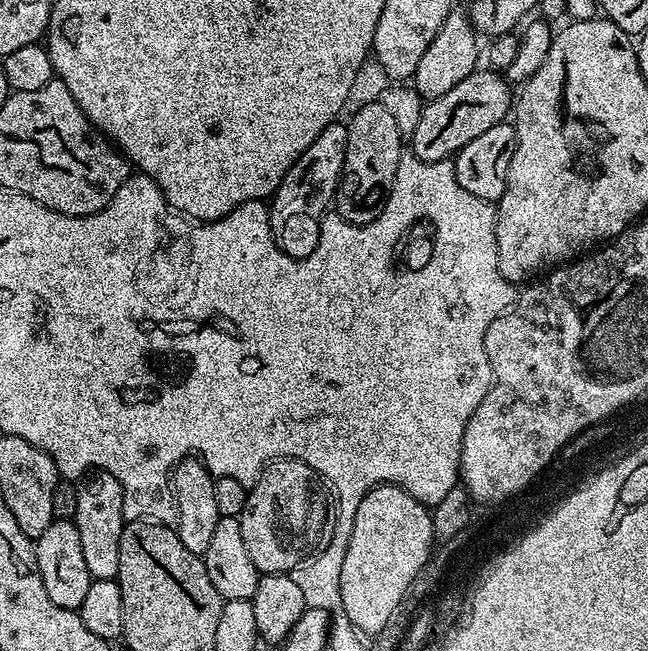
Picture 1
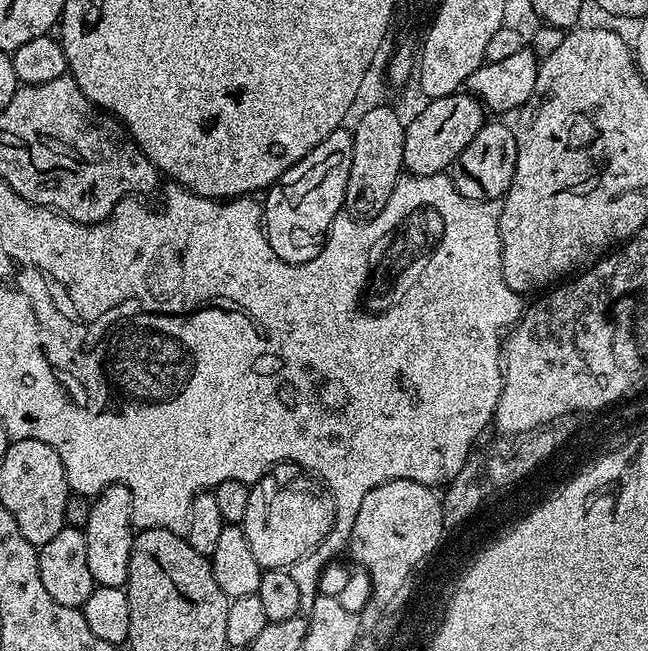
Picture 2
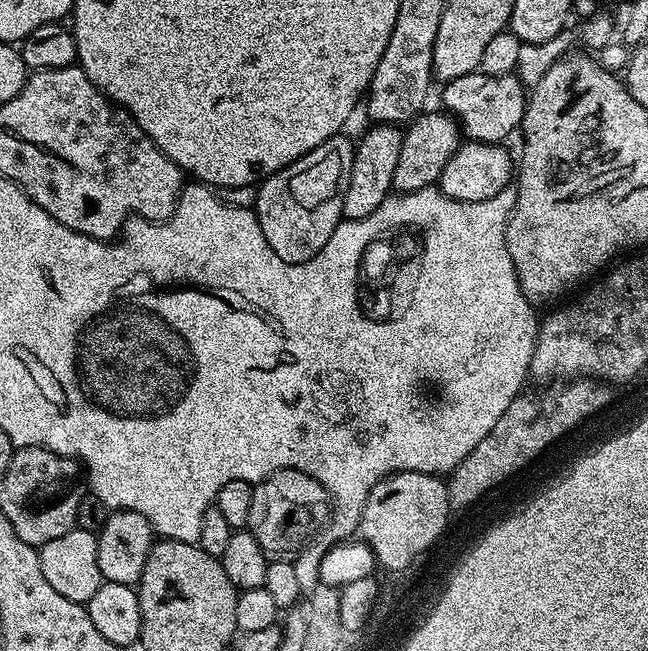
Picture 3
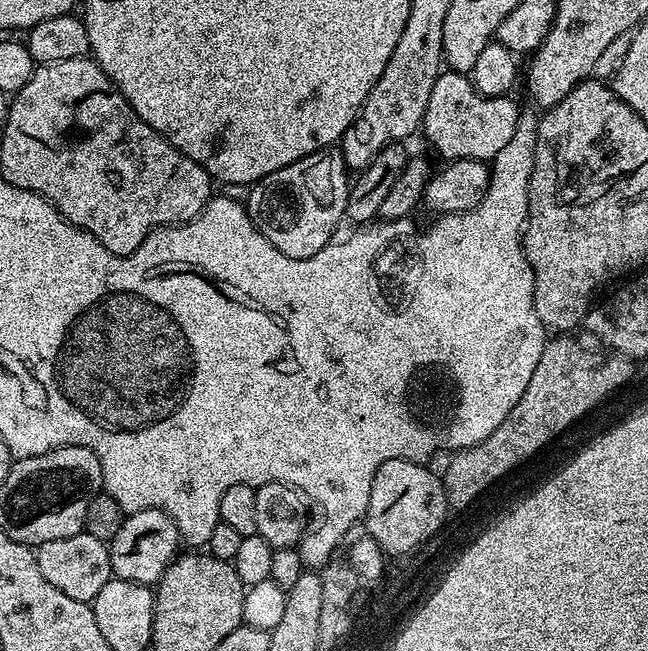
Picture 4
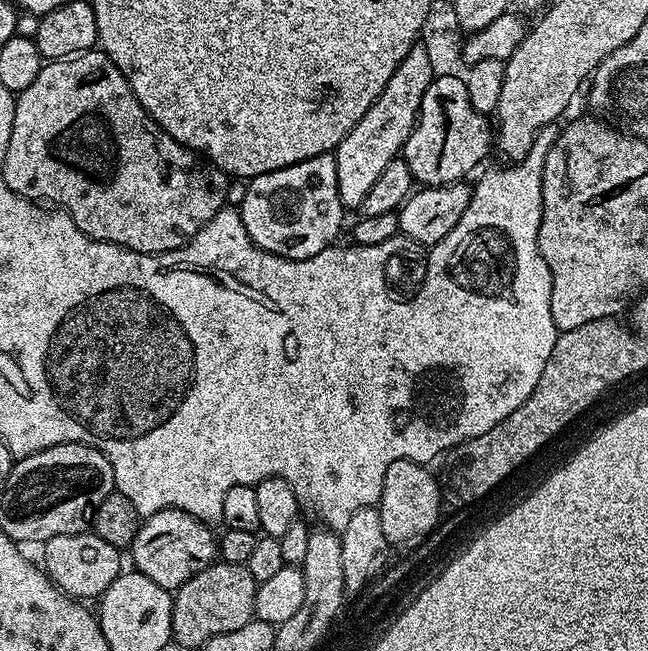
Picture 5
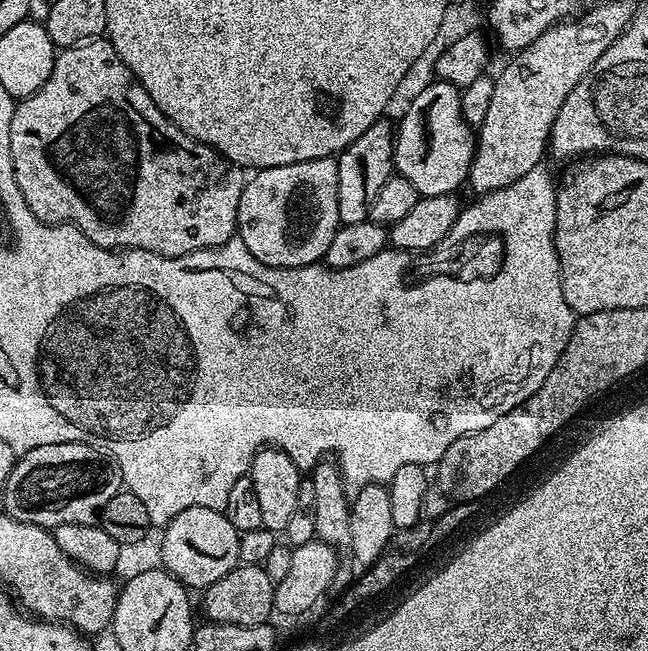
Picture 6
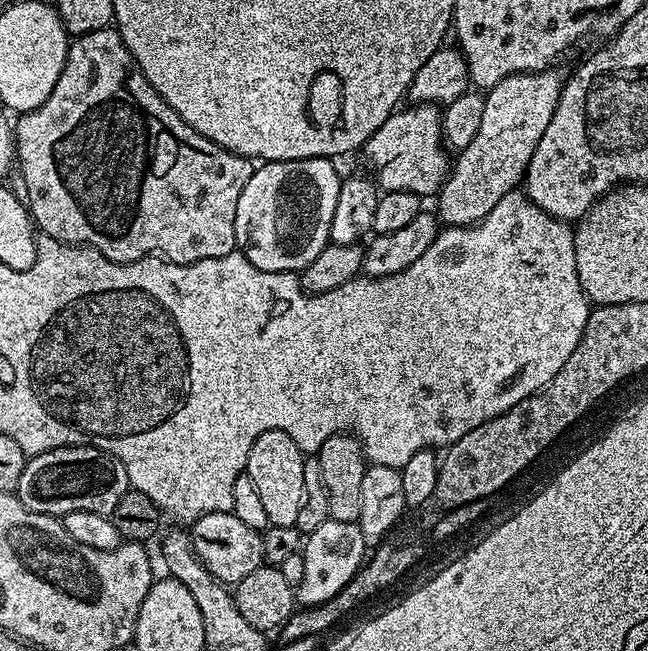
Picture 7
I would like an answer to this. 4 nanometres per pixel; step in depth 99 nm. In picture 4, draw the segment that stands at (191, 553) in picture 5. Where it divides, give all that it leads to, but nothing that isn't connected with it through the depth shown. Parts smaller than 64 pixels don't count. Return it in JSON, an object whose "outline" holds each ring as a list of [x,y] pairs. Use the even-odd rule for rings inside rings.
{"outline":[[[160,508],[125,515],[121,528],[108,544],[112,575],[115,579],[126,582],[155,585],[172,565],[181,548],[180,531],[177,530],[176,523]]]}

